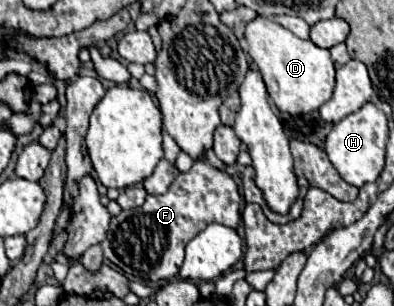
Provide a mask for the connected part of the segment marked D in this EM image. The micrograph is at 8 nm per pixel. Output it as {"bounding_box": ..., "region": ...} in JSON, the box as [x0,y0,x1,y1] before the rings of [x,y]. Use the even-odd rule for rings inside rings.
{"bounding_box":[245,17,335,115],"region":[[[267,17],[253,19],[247,25],[245,37],[249,45],[249,55],[263,73],[267,91],[279,111],[289,115],[311,113],[317,111],[325,101],[329,101],[329,97],[333,97],[335,67],[327,49],[317,47],[309,39],[295,37],[285,27]]]}

